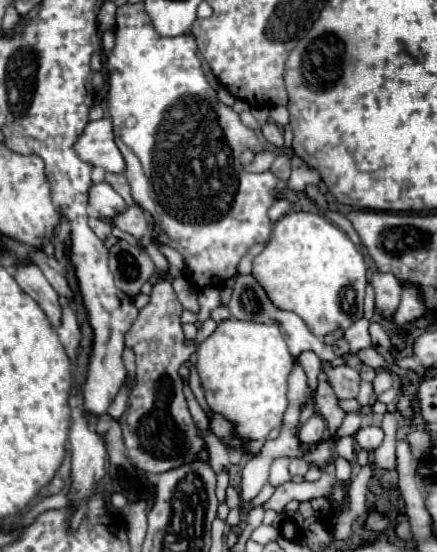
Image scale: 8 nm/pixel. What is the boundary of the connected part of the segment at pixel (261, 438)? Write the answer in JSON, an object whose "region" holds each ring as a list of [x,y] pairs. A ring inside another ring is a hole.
{"region":[[[224,320],[218,324],[216,332],[210,334],[196,352],[196,370],[206,392],[206,402],[212,412],[218,412],[226,420],[232,420],[236,436],[244,440],[244,452],[256,454],[268,440],[270,430],[280,428],[284,412],[288,410],[288,376],[294,368],[294,360],[288,352],[288,346],[276,328],[276,324],[258,324],[250,320]]]}

